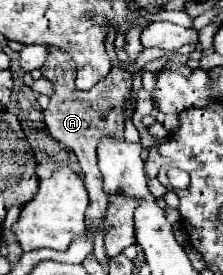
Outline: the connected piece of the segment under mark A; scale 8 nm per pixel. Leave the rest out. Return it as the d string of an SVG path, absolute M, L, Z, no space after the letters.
M108 28L104 46L106 46L110 62L114 66L112 66L110 74L94 86L94 90L88 90L88 92L76 90L76 86L74 86L76 66L74 66L74 60L70 58L70 54L64 50L50 48L48 60L40 68L44 78L54 82L54 94L50 98L50 106L44 110L46 128L54 140L58 140L60 144L66 144L78 156L78 162L80 162L80 168L84 174L84 182L86 182L86 190L90 194L90 206L86 210L86 222L94 228L94 232L90 234L94 240L94 256L106 254L106 250L104 250L104 236L106 236L104 216L106 216L109 198L104 186L102 186L102 174L100 174L98 164L96 164L96 146L98 146L98 140L102 134L112 134L116 138L124 136L124 106L132 94L132 74L120 66L120 60L118 60L116 50L114 50L114 36L116 36L116 30Z

